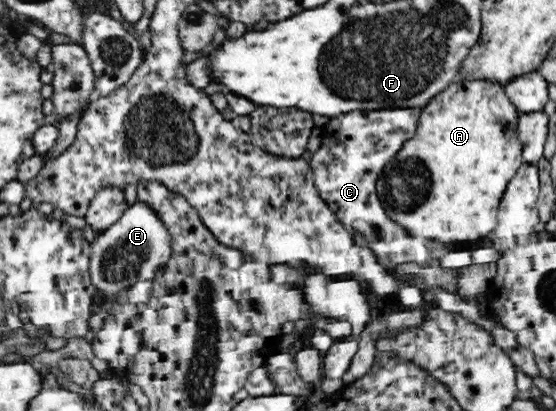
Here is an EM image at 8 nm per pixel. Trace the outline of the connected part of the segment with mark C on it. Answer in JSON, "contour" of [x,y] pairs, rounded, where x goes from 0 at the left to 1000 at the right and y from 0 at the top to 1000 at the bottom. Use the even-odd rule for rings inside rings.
{"contour":[[[757,263],[637,268],[592,287],[579,309],[576,360],[556,389],[567,460],[604,521],[610,540],[631,567],[642,599],[674,611],[678,630],[698,655],[712,642],[746,637],[754,652],[826,655],[856,642],[892,637],[903,616],[890,608],[878,577],[833,594],[797,591],[773,579],[755,582],[703,533],[676,462],[676,443],[694,399],[736,336],[746,331]],[[577,399],[588,418],[577,418]]]}

